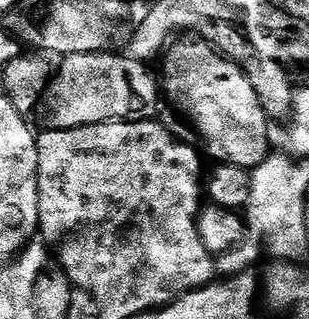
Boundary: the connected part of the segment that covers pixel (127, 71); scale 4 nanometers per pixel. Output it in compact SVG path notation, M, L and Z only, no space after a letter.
M90 52L89 54L69 54L52 75L48 90L44 94L43 105L48 106L47 125L54 130L78 128L102 122L139 122L157 117L156 105L162 102L162 86L152 75L151 65L121 52Z

